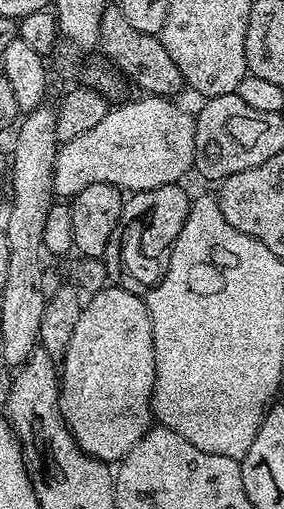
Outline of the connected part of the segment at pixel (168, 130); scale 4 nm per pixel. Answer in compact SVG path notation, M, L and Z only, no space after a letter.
M144 94L139 98L141 100L132 100L129 104L118 105L117 108L116 105L109 107L106 118L102 118L98 126L86 130L86 134L78 134L78 138L63 141L57 147L52 175L52 186L57 197L77 196L82 190L86 190L86 186L95 184L112 184L125 193L135 194L161 188L167 184L180 184L183 176L188 171L193 171L196 163L196 121L193 113L183 112L178 105L172 104L176 102L162 96Z

